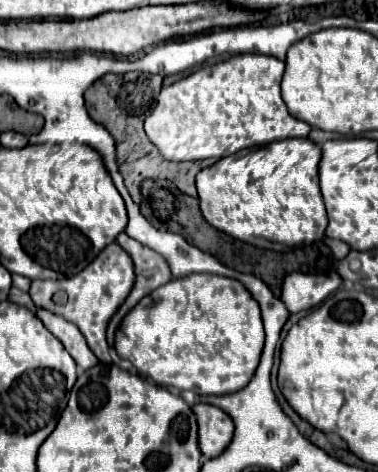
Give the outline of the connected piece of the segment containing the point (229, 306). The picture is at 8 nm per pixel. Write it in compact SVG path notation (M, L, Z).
M193 273L173 279L141 299L123 319L115 333L115 351L129 359L139 373L147 373L153 383L183 391L187 403L197 395L235 393L257 369L265 343L259 303L243 283Z

